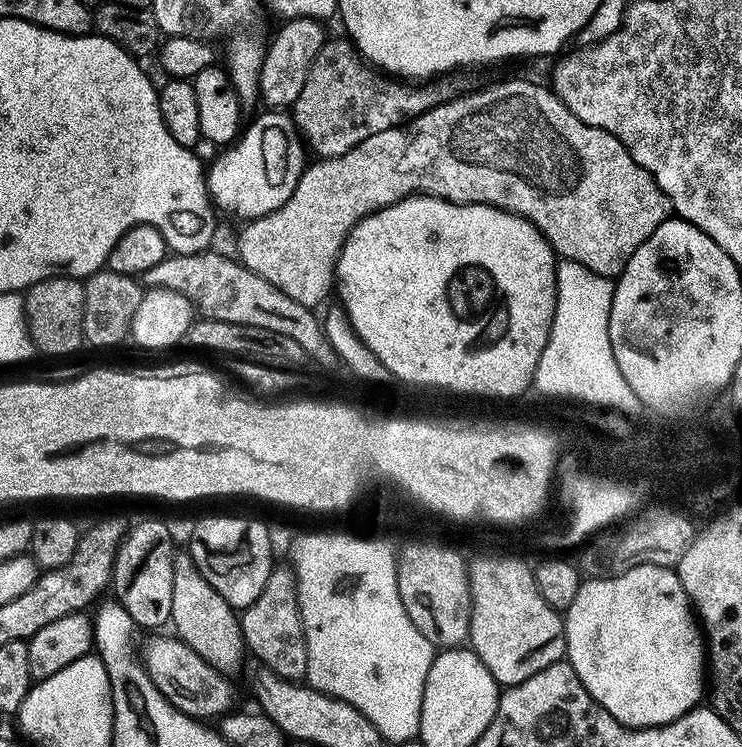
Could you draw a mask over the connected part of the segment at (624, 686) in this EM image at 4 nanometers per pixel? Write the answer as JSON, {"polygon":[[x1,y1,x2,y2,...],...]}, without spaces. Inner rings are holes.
{"polygon":[[638,564,634,570,624,572,621,576,585,579,581,583,574,602,570,602,570,606,563,613,562,619,564,621,564,643,566,645,567,663,571,664,572,669,578,674,582,686,586,686,588,693,619,724,625,724,628,728,653,728,659,724,669,724,677,720,682,714,686,714,691,708,697,707,703,701,700,699,706,696,706,640,698,627,697,617,694,615,694,609,688,599,686,590,682,586,680,577,673,569,650,566,649,564]]}

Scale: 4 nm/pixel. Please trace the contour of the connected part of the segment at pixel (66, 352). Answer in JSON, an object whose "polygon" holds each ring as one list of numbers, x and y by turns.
{"polygon":[[67,274,51,276,32,284,23,293,24,321,28,323,28,333,33,349,48,356,72,356,86,341,82,330,82,310,84,309,84,286,79,279]]}

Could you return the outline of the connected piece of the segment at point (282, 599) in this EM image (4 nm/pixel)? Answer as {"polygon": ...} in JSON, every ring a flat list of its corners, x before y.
{"polygon":[[273,573,256,601,240,614,240,626,247,651,260,660,260,664,287,680,301,681,308,673,308,651,304,646,303,624,293,579,284,579]]}

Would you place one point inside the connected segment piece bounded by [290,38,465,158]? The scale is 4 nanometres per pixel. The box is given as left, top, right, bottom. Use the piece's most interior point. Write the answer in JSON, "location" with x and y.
{"location":[343,102]}

